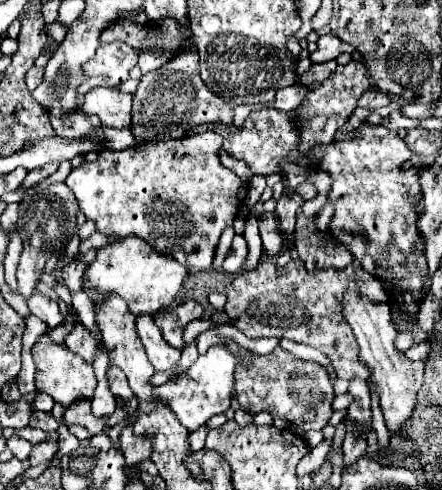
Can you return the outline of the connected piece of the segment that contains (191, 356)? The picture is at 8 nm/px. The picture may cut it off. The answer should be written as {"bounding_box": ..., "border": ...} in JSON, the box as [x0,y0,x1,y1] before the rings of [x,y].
{"bounding_box":[175,339,199,372],"border":[[[194,339],[194,341],[190,343],[187,347],[185,347],[181,352],[181,358],[179,360],[177,368],[175,369],[175,372],[184,372],[196,362],[198,357],[199,353],[197,350],[197,339]]]}

